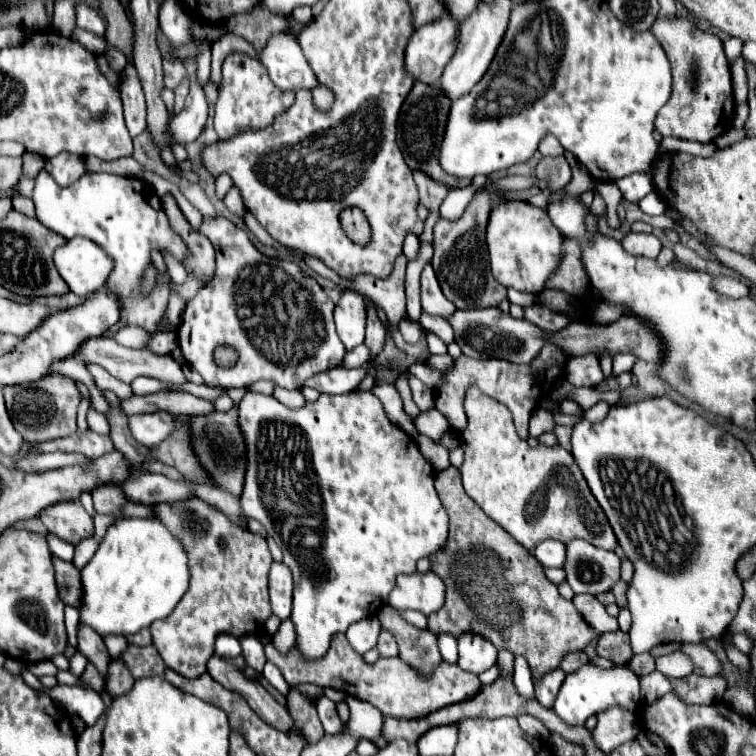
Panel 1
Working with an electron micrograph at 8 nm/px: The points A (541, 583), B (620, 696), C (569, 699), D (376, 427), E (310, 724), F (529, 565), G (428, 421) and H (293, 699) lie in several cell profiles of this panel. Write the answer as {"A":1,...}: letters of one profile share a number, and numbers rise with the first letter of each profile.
{"A":1,"B":2,"C":2,"D":3,"E":4,"F":1,"G":5,"H":4}

